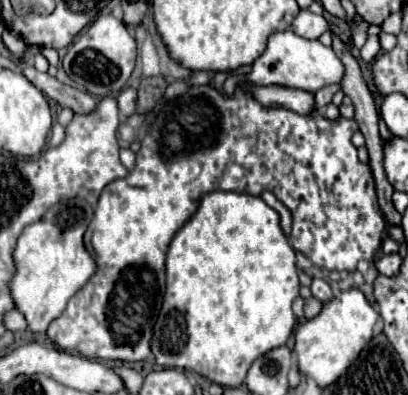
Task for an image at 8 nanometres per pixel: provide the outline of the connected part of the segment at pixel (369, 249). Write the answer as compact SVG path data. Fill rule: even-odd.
M212 85L190 87L186 95L160 105L158 115L146 127L134 169L126 179L116 179L102 191L94 209L94 219L84 235L86 247L94 251L92 255L98 263L98 271L68 301L64 313L50 323L48 337L62 351L76 351L84 357L112 361L146 359L150 355L152 327L164 297L164 259L168 245L174 233L196 213L200 199L208 191L240 191L248 195L262 195L264 191L274 193L276 199L292 211L292 247L322 269L354 271L360 259L374 261L382 247L386 221L376 201L372 171L366 163L360 163L356 147L350 141L356 129L358 125L354 119L342 117L338 123L332 123L320 117L320 113L304 117L288 109L266 109L242 87L236 87L232 97L216 91Z

